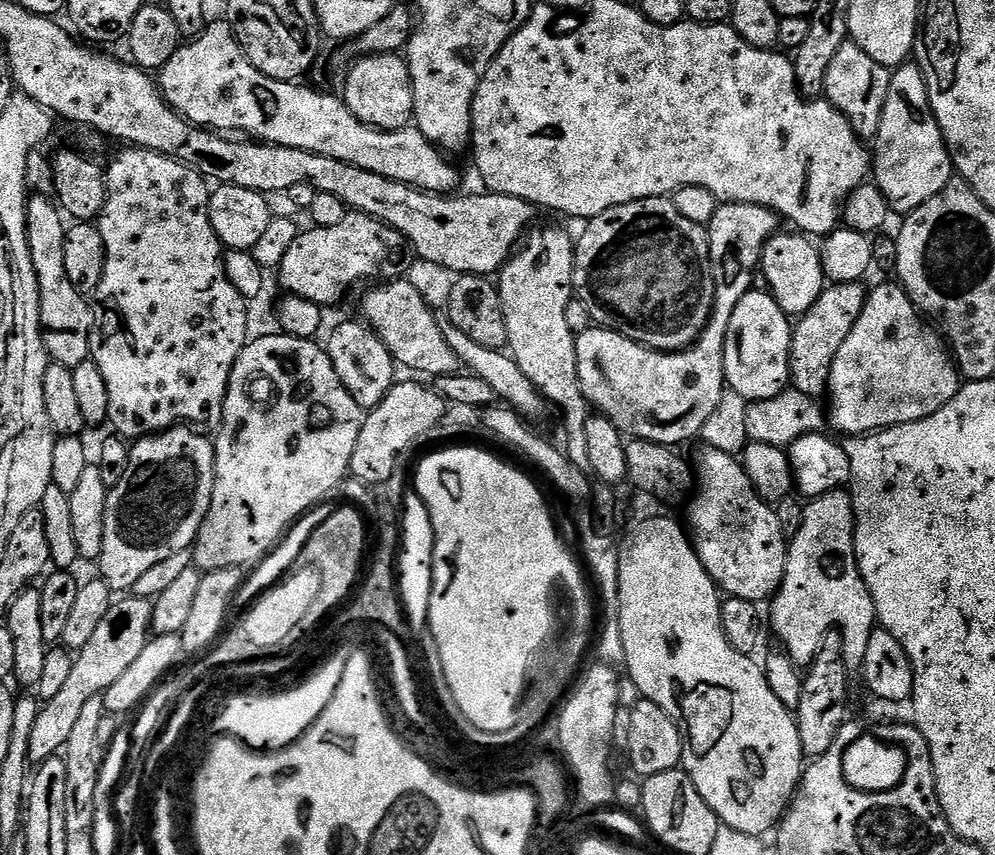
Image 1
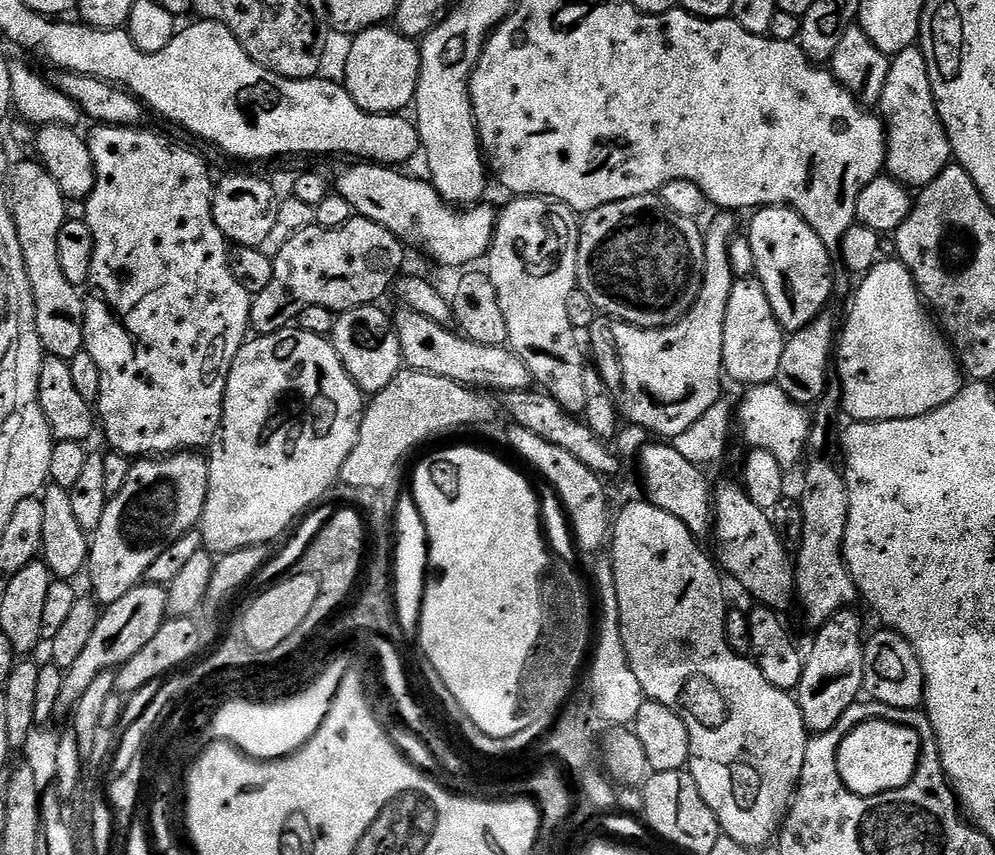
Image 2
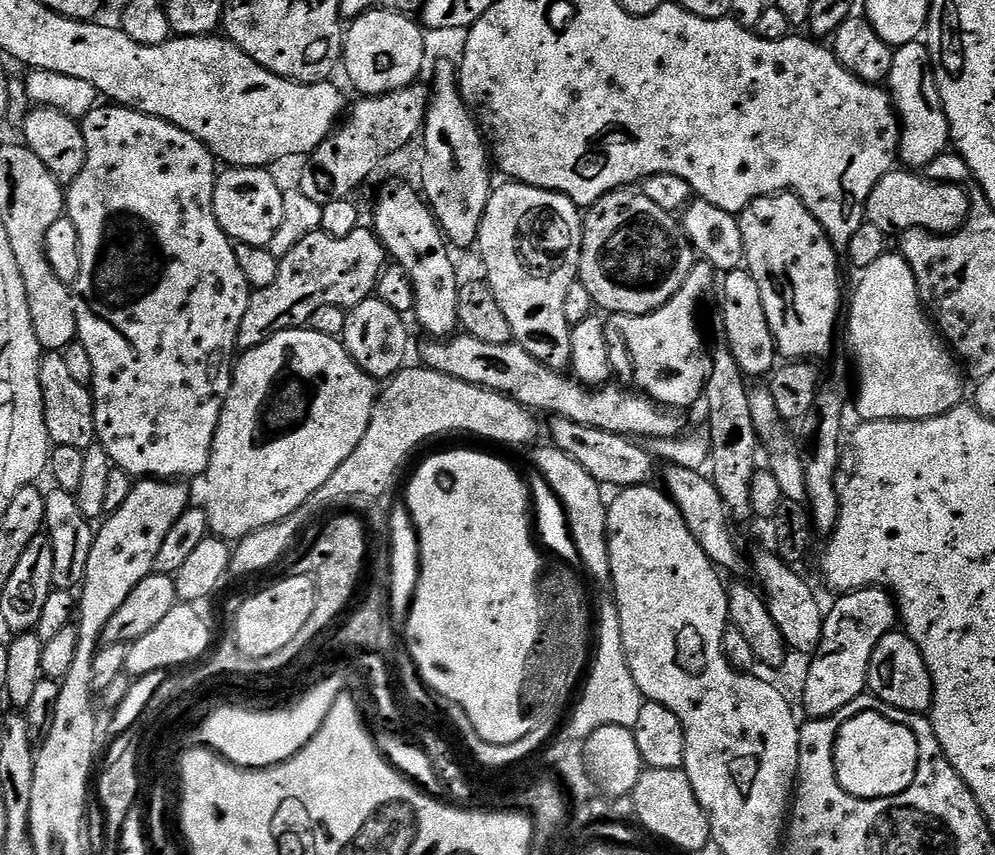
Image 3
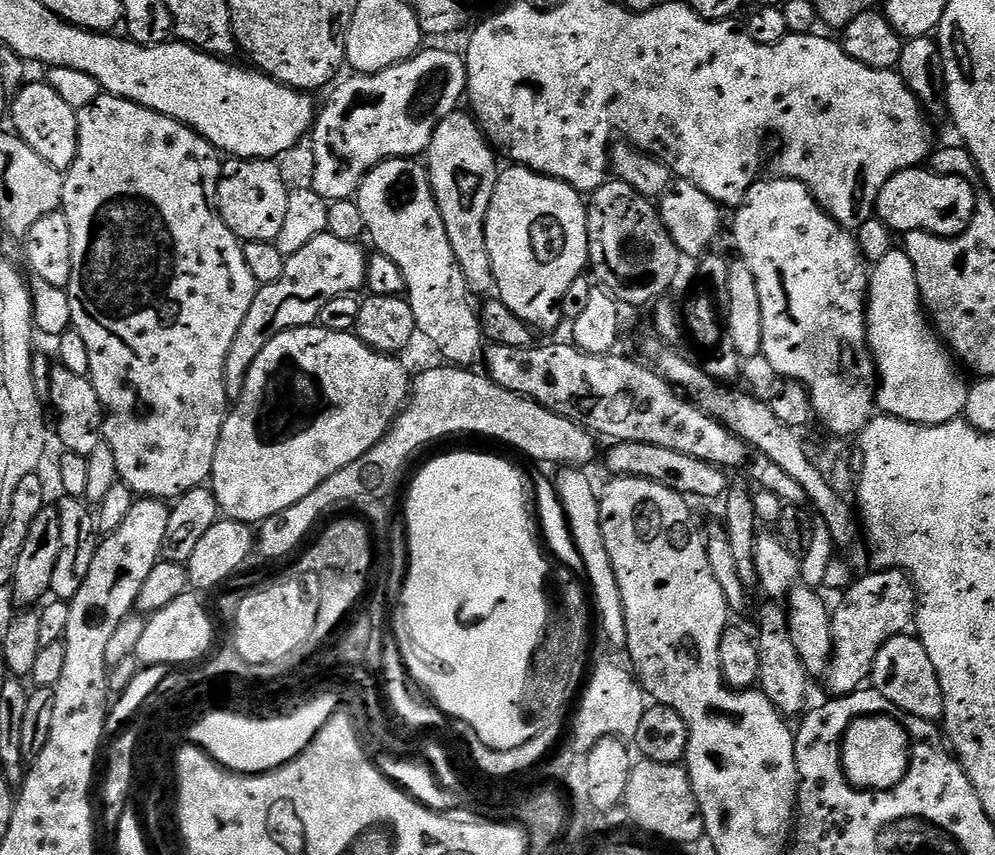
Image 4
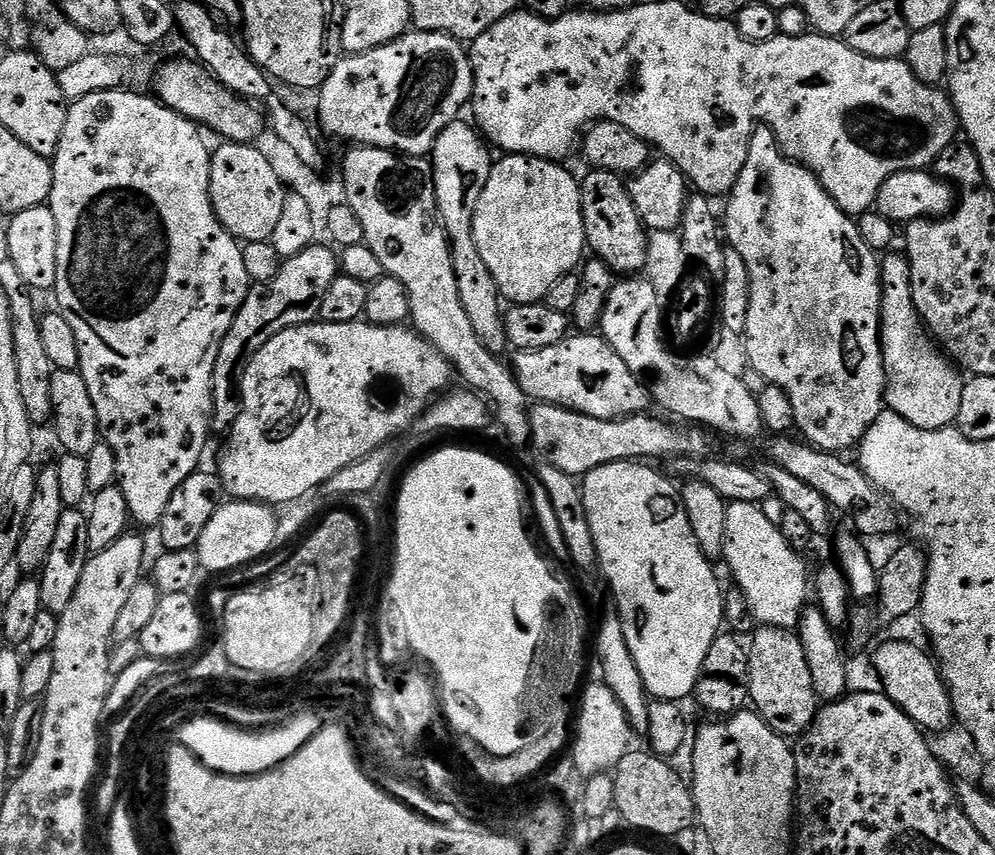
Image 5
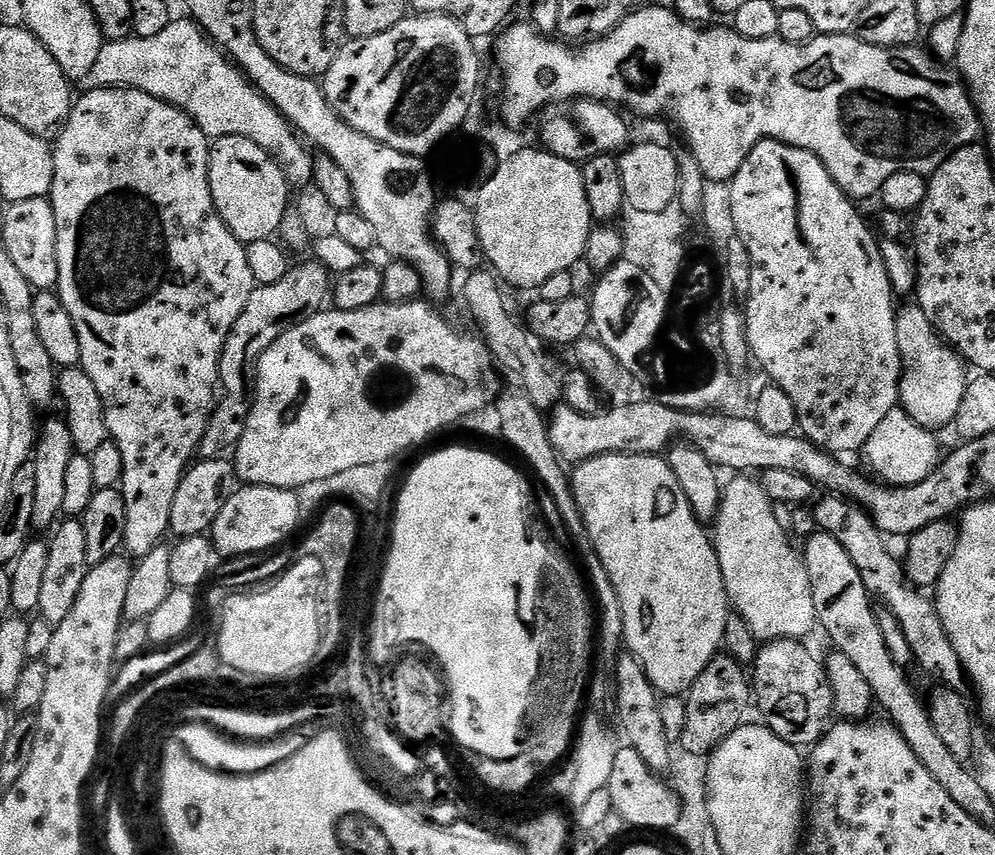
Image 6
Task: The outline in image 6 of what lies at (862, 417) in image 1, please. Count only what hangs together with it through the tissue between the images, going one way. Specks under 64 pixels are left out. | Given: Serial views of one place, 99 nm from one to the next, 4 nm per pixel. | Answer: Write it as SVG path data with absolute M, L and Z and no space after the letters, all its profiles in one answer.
M908 303L896 313L898 346L903 364L899 403L918 426L929 430L944 428L947 424L949 427L955 421L958 406L962 406L970 376L964 373L966 364L960 353L937 332L920 305Z

